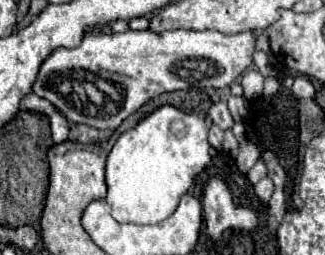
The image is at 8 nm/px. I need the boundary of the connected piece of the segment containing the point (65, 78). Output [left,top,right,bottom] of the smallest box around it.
[33,30,255,130]

